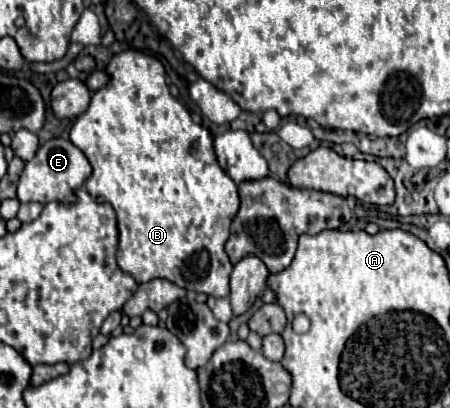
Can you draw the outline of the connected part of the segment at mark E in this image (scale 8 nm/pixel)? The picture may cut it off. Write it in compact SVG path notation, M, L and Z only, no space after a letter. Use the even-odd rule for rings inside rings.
M52 138L38 148L32 160L26 162L20 174L20 182L18 182L18 200L20 202L42 202L42 204L48 204L52 200L74 202L76 200L74 190L84 186L90 172L92 172L90 162L70 140Z

